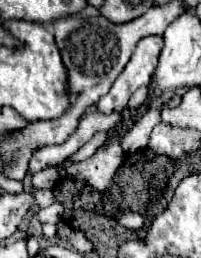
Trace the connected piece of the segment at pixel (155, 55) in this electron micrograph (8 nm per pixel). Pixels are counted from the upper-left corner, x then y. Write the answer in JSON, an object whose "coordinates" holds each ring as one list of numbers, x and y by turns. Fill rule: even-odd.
{"coordinates":[[146,36,138,42,130,62,120,72,120,76,112,84,110,92,104,98,100,98,98,112,112,114,116,110,122,110,126,106,128,98,132,96,132,92,136,92,140,86,150,82,150,78,158,66,162,46,164,46,162,36]]}

